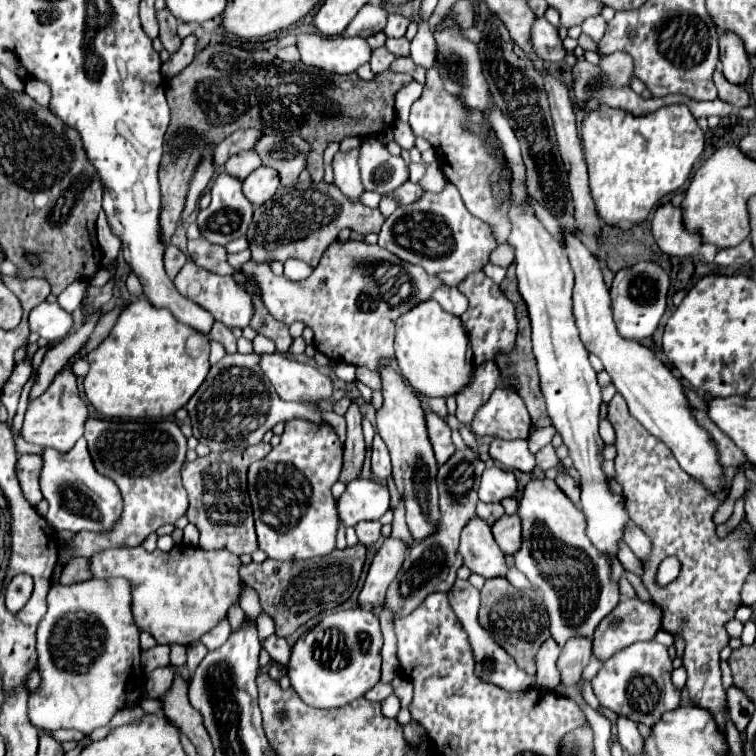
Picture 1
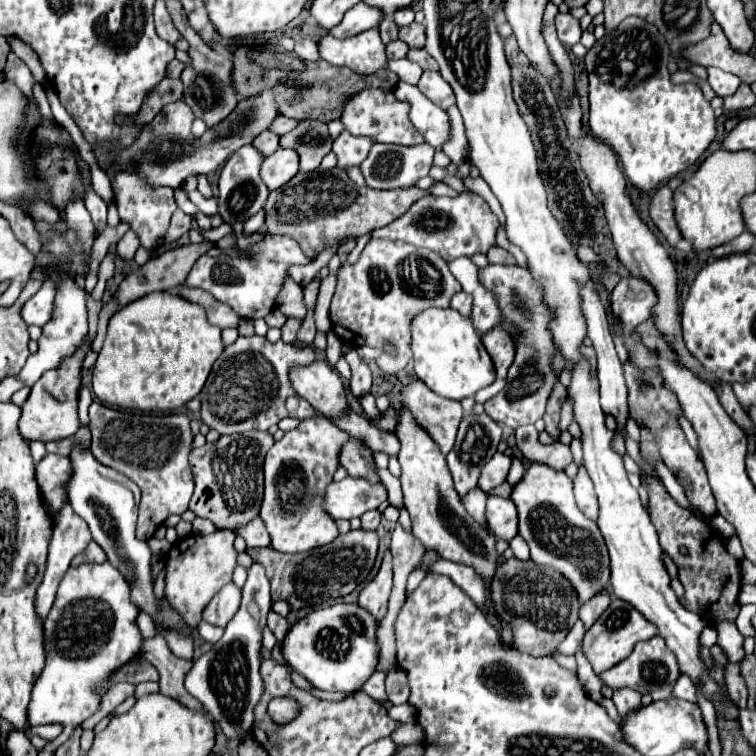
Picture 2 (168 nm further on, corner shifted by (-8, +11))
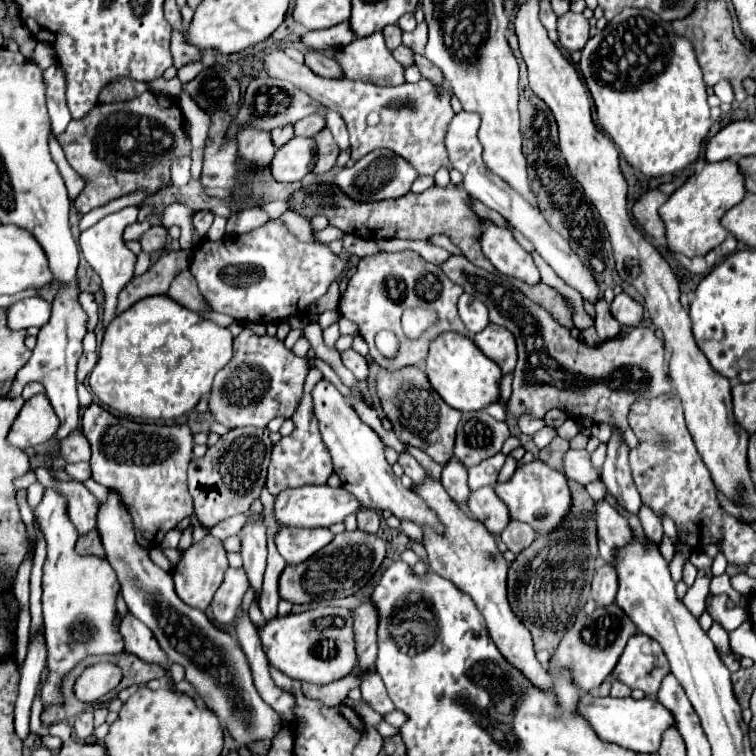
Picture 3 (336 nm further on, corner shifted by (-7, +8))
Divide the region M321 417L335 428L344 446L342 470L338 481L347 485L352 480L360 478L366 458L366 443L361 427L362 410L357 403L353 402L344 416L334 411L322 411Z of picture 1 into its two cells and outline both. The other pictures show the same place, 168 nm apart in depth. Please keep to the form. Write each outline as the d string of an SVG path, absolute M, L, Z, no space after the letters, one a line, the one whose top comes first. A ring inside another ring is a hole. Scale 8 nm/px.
M352 403L344 418L347 423L347 435L344 446L342 470L338 481L349 484L361 476L363 462L365 462L366 446L361 427L362 410L357 403Z
M322 411L321 417L325 422L331 424L333 428L335 428L335 432L337 432L339 440L341 440L341 443L343 444L343 446L345 446L347 423L344 416L338 415L334 411Z

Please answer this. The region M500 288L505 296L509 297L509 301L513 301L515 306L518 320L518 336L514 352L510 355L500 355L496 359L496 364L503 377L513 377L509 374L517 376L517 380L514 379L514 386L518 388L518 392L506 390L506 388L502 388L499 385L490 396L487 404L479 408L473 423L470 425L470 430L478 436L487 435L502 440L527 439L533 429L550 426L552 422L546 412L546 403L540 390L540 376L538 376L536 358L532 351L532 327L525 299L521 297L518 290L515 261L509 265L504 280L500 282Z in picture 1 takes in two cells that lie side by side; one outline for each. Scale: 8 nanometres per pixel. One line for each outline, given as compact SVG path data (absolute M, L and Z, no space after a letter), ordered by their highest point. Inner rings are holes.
M515 261L509 265L504 280L500 282L500 288L503 290L505 296L509 297L509 301L513 301L515 306L516 317L518 320L518 336L516 338L516 347L514 348L514 352L510 355L500 355L500 357L496 359L496 364L498 365L498 369L500 369L503 377L513 377L509 374L515 374L515 376L517 376L517 380L514 379L514 386L518 388L519 397L521 397L525 403L528 414L532 419L532 429L541 429L545 426L550 426L552 422L546 412L546 403L540 390L540 376L538 376L536 358L532 351L532 327L525 299L521 297L518 290Z
M499 385L487 404L479 408L470 430L478 436L502 440L527 439L532 432L532 419L518 392Z

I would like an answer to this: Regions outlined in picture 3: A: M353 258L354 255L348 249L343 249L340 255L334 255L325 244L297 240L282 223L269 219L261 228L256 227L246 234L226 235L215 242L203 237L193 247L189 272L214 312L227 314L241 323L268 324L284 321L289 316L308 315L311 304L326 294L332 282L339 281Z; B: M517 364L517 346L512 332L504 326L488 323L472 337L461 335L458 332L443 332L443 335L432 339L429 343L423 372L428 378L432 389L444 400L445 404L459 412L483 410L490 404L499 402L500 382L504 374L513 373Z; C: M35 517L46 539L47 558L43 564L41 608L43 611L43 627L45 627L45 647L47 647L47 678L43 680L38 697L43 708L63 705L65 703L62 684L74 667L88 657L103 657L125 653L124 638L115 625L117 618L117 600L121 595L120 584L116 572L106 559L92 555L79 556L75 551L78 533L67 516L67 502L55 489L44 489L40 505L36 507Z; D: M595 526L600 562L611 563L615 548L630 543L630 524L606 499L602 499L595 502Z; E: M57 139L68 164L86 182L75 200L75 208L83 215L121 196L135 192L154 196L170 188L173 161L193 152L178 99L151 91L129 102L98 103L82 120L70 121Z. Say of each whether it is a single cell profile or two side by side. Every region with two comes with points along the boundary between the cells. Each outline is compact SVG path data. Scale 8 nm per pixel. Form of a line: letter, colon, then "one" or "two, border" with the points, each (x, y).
A: one
B: two, border (472, 337), (475, 345), (499, 367), (503, 374)
C: one
D: one
E: one

